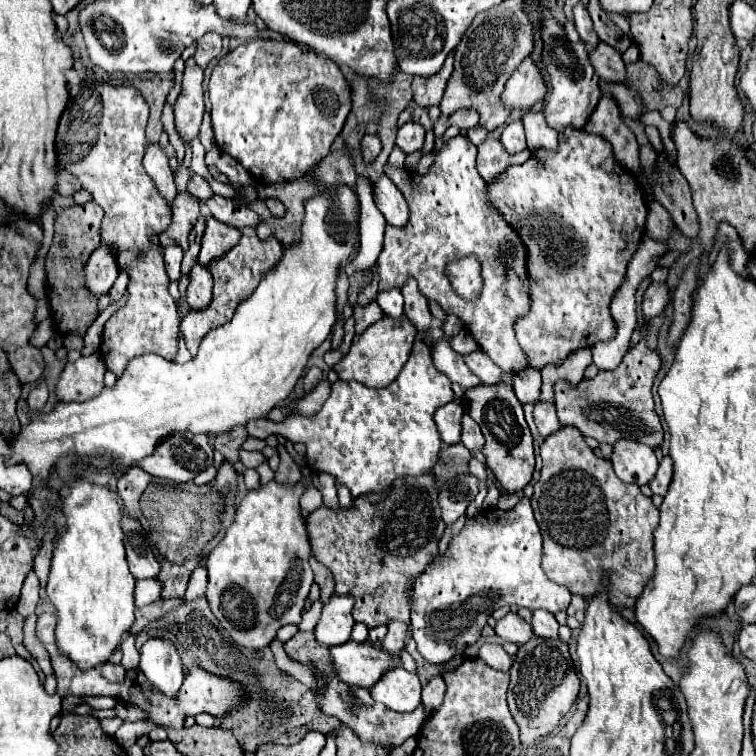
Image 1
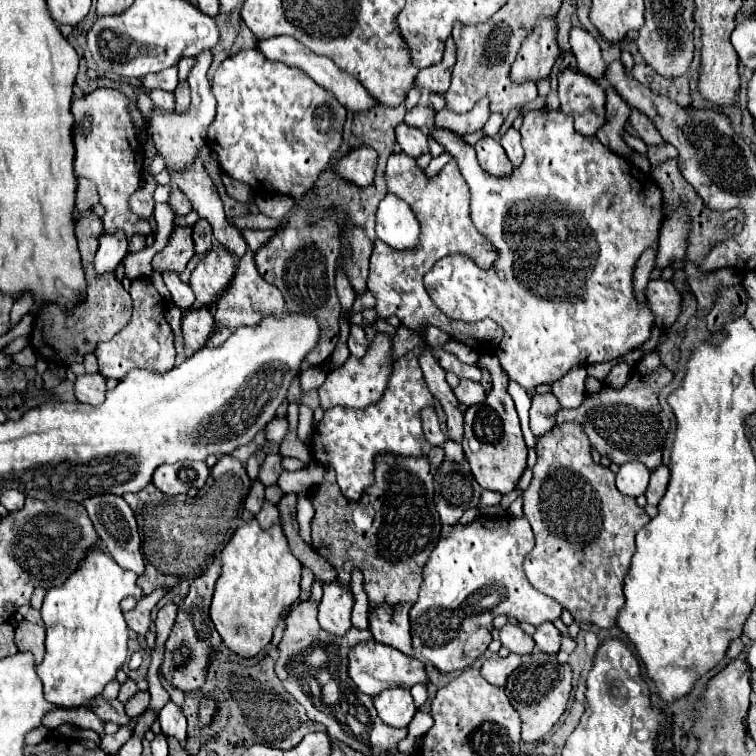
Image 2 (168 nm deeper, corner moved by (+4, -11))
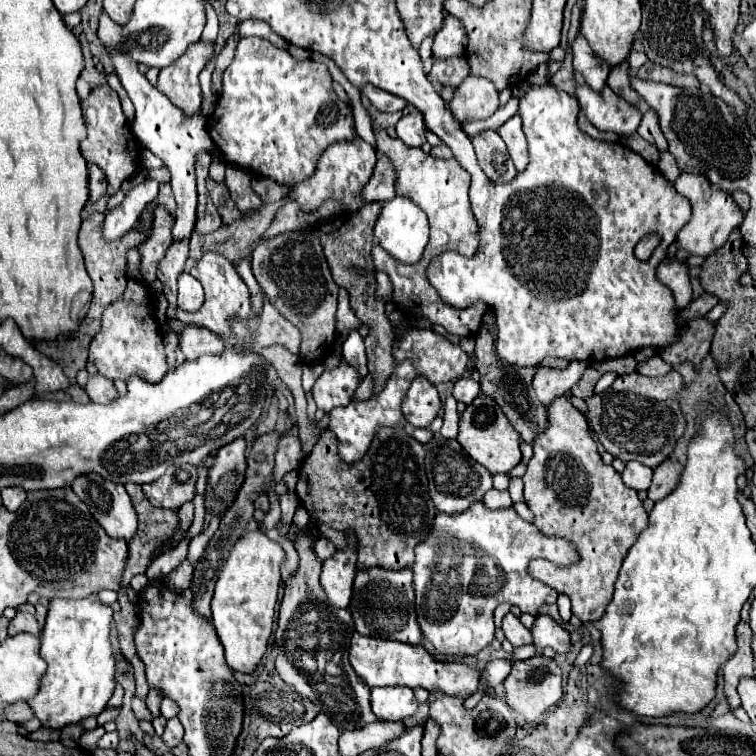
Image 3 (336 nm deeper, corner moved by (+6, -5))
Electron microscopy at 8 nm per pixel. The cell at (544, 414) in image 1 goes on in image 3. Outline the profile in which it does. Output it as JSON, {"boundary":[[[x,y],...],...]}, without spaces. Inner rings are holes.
{"boundary":[[[572,361],[566,369],[550,369],[550,367],[540,367],[536,369],[532,387],[536,391],[538,401],[548,407],[558,395],[564,395],[570,391],[570,387],[582,377],[584,369],[588,367],[586,361]]]}

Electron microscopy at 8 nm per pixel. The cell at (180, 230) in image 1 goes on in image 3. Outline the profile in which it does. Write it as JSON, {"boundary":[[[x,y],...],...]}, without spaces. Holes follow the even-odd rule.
{"boundary":[[[182,239],[182,241],[176,241],[168,247],[166,255],[162,257],[162,261],[158,263],[158,279],[162,281],[164,285],[164,295],[166,299],[170,301],[170,309],[168,309],[168,321],[170,321],[170,327],[180,333],[186,325],[176,321],[174,319],[174,309],[176,309],[176,279],[178,275],[184,271],[184,263],[188,259],[188,241],[190,239]]]}

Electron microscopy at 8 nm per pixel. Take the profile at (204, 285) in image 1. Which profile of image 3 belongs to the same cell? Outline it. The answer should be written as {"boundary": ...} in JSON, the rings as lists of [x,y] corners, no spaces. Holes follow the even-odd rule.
{"boundary":[[[186,325],[186,331],[180,335],[180,349],[186,359],[200,357],[202,353],[218,355],[224,349],[224,341],[210,329],[198,325]]]}

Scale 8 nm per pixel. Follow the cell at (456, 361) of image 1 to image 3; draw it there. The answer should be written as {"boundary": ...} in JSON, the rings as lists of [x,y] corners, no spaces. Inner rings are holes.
{"boundary":[[[460,377],[456,383],[454,383],[454,391],[452,395],[456,397],[456,401],[462,401],[462,403],[472,403],[478,395],[482,393],[480,389],[480,383],[474,381],[472,377]]]}

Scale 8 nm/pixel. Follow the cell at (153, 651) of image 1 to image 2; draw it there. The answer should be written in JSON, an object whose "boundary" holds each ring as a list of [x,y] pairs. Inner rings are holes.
{"boundary":[[[168,701],[164,705],[164,709],[160,711],[158,721],[160,721],[160,727],[162,727],[164,735],[174,737],[180,743],[186,741],[186,717],[182,715],[182,711],[172,701]]]}

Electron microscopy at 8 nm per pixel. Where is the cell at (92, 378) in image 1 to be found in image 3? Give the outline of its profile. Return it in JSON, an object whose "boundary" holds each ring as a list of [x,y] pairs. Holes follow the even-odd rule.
{"boundary":[[[102,373],[92,375],[92,377],[88,379],[84,391],[88,393],[88,397],[90,397],[94,403],[106,403],[106,401],[112,401],[112,397],[118,395],[116,389],[114,389],[114,385],[112,385],[112,381],[106,379]]]}

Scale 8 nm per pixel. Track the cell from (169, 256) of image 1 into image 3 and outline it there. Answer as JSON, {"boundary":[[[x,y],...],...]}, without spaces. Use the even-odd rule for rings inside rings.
{"boundary":[[[182,273],[178,277],[178,307],[184,311],[198,311],[202,303],[204,303],[202,285],[190,273]]]}

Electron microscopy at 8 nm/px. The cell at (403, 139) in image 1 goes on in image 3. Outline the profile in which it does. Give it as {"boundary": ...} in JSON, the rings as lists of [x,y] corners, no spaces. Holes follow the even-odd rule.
{"boundary":[[[408,107],[404,111],[404,117],[396,123],[396,133],[410,147],[420,147],[426,141],[426,137],[424,137],[426,127],[424,127],[424,121],[422,121],[422,115],[418,113],[418,109]]]}

